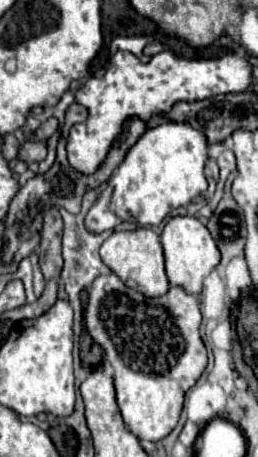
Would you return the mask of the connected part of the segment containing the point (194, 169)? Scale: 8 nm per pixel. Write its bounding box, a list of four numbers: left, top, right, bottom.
[86,122,208,234]

